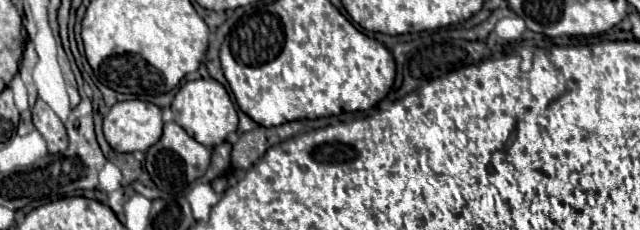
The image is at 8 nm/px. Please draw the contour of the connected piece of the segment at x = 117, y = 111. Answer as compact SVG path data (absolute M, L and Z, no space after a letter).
M144 101L116 103L104 117L104 137L118 153L146 151L162 135L160 107Z

